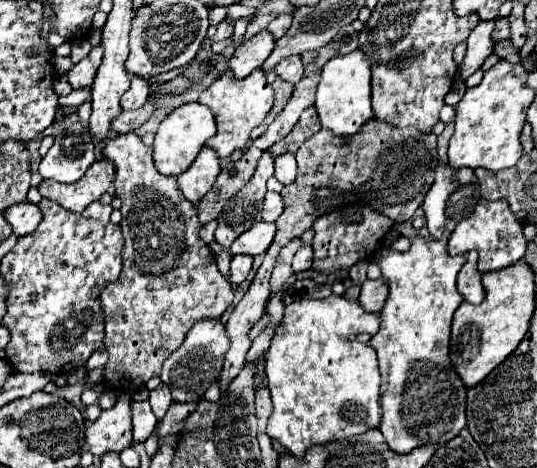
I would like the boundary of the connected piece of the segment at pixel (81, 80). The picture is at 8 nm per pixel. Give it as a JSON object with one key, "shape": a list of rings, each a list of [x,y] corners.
{"shape":[[[94,45],[90,49],[90,53],[80,61],[76,63],[68,73],[68,83],[72,85],[72,89],[78,89],[78,87],[90,87],[92,81],[94,81],[94,75],[96,75],[96,69],[102,61],[102,45]]]}

